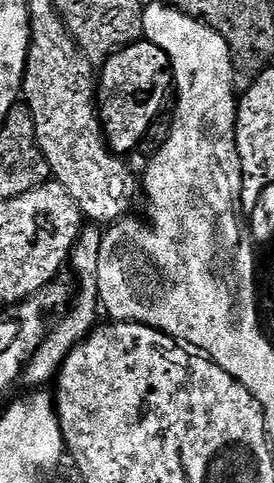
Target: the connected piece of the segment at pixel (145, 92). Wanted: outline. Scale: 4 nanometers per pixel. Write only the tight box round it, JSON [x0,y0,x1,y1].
[98,38,174,154]

